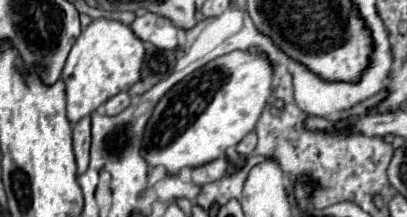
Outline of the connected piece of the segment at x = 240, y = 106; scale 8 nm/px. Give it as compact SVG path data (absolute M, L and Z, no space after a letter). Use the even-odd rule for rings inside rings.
M233 50L225 56L211 60L209 64L195 70L179 84L175 84L155 106L153 116L145 130L141 156L151 166L165 166L169 174L177 174L185 166L197 168L223 156L227 148L237 146L237 142L241 142L249 132L255 130L255 124L261 118L261 112L265 110L273 94L273 76L275 76L275 66L269 62L267 54L261 52Z

